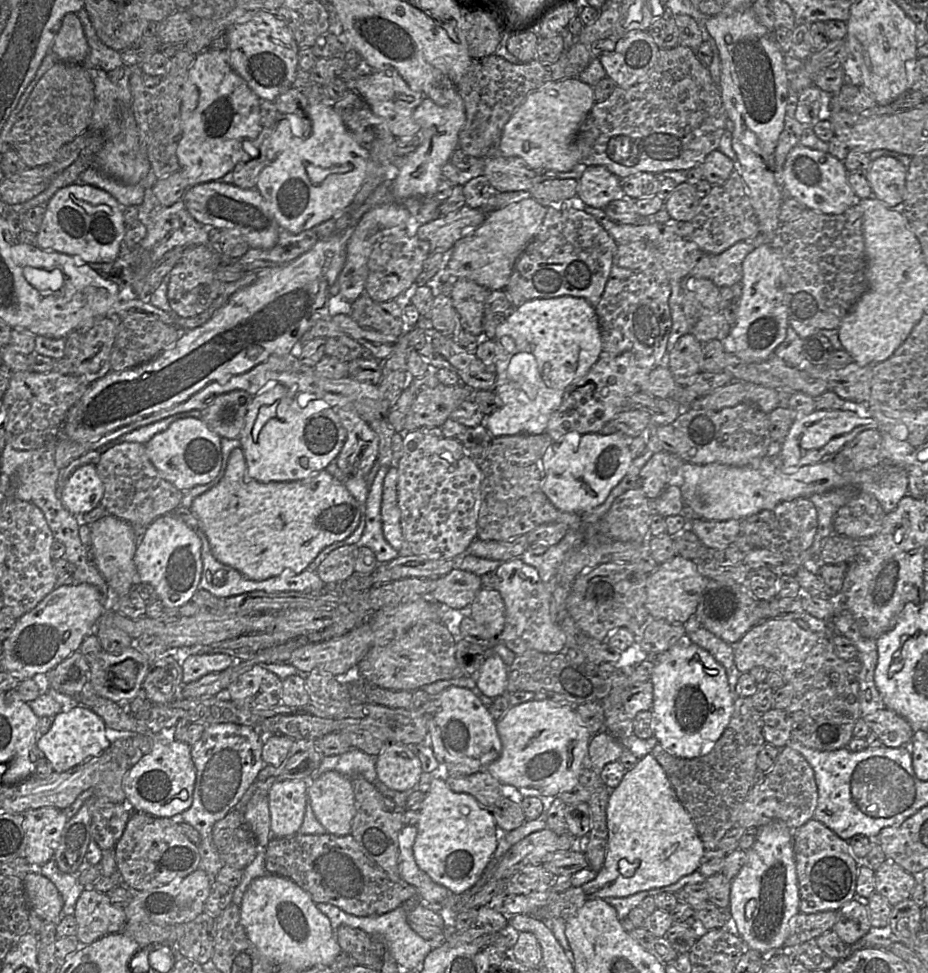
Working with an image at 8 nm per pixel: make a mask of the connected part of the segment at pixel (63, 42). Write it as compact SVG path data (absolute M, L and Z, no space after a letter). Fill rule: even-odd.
M77 13L64 16L51 48L58 61L82 64L89 53L83 26Z

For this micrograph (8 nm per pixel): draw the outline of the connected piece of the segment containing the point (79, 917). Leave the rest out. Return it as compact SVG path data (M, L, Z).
M85 888L74 909L80 945L87 945L112 933L121 932L127 922L124 908L114 905L106 893Z

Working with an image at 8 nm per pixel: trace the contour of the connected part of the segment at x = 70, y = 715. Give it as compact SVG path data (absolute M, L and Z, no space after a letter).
M78 705L54 717L52 726L38 740L37 747L51 762L55 772L65 772L101 755L110 747L106 728L104 720L97 713L88 707Z

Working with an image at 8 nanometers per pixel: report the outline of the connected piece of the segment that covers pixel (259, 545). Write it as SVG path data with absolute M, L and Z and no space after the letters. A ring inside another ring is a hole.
M240 447L231 451L221 480L195 497L189 509L198 518L199 529L207 537L213 556L254 581L303 572L324 548L350 536L360 521L357 501L326 469L289 483L257 482L246 474L246 461Z

